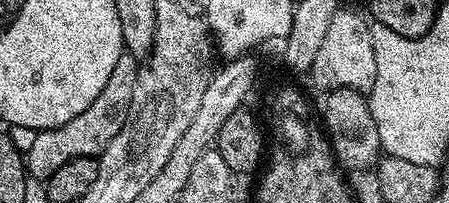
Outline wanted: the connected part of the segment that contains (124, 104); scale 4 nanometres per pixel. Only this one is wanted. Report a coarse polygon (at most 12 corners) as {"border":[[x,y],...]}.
{"border":[[124,53],[97,101],[25,147],[28,176],[46,181],[98,157],[132,118],[140,60]]}

